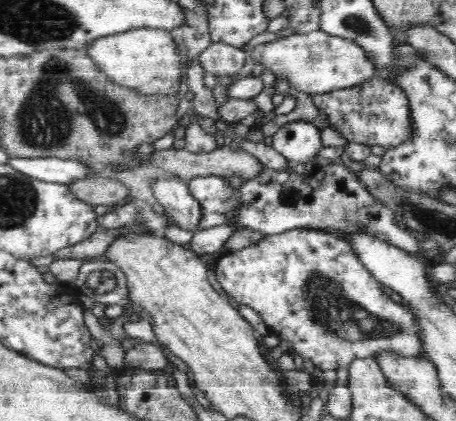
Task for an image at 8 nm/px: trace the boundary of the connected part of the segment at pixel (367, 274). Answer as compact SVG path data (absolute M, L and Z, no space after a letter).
M294 228L292 230L281 232L280 234L266 235L263 240L246 248L232 251L220 256L214 263L216 280L220 282L220 286L224 289L227 296L232 296L238 304L244 304L254 311L260 313L262 321L266 323L269 334L278 336L282 345L288 340L292 343L292 347L286 350L294 350L303 360L311 360L314 368L322 371L334 369L335 371L359 358L374 358L375 354L381 353L383 350L392 350L394 353L402 356L416 356L424 347L424 338L421 336L421 325L417 323L418 316L413 312L409 305L402 302L395 302L390 299L390 295L382 291L382 283L362 264L357 256L356 250L349 244L346 238L335 232L327 232L318 229Z

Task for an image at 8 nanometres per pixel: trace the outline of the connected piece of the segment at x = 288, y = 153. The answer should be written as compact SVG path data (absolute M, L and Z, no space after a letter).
M295 121L282 126L271 140L271 146L289 164L317 161L318 153L323 148L321 130L305 121Z

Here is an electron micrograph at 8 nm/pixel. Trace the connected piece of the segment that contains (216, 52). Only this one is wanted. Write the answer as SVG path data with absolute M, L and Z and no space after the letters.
M212 42L198 57L204 67L204 72L220 79L225 76L234 76L244 66L247 52L231 44Z

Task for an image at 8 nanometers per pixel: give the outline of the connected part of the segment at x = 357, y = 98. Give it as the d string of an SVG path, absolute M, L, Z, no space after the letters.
M374 76L362 84L326 92L310 93L319 112L328 116L330 128L338 130L346 141L384 146L387 150L403 144L411 136L410 105L403 90L394 83Z

